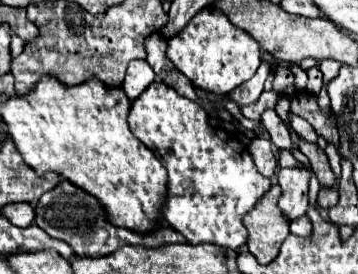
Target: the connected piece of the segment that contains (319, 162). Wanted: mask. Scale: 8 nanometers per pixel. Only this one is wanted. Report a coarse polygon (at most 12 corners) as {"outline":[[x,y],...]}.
{"outline":[[299,139],[299,151],[309,159],[323,187],[335,185],[325,151]]}

